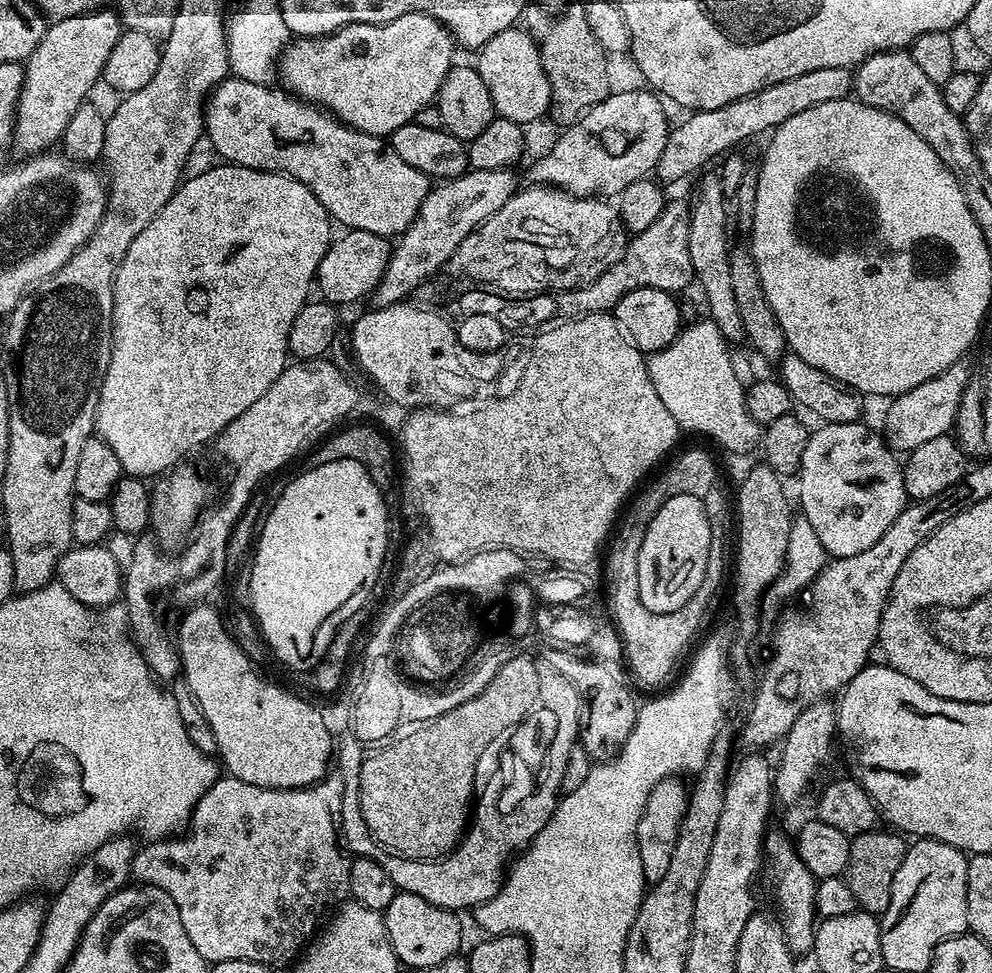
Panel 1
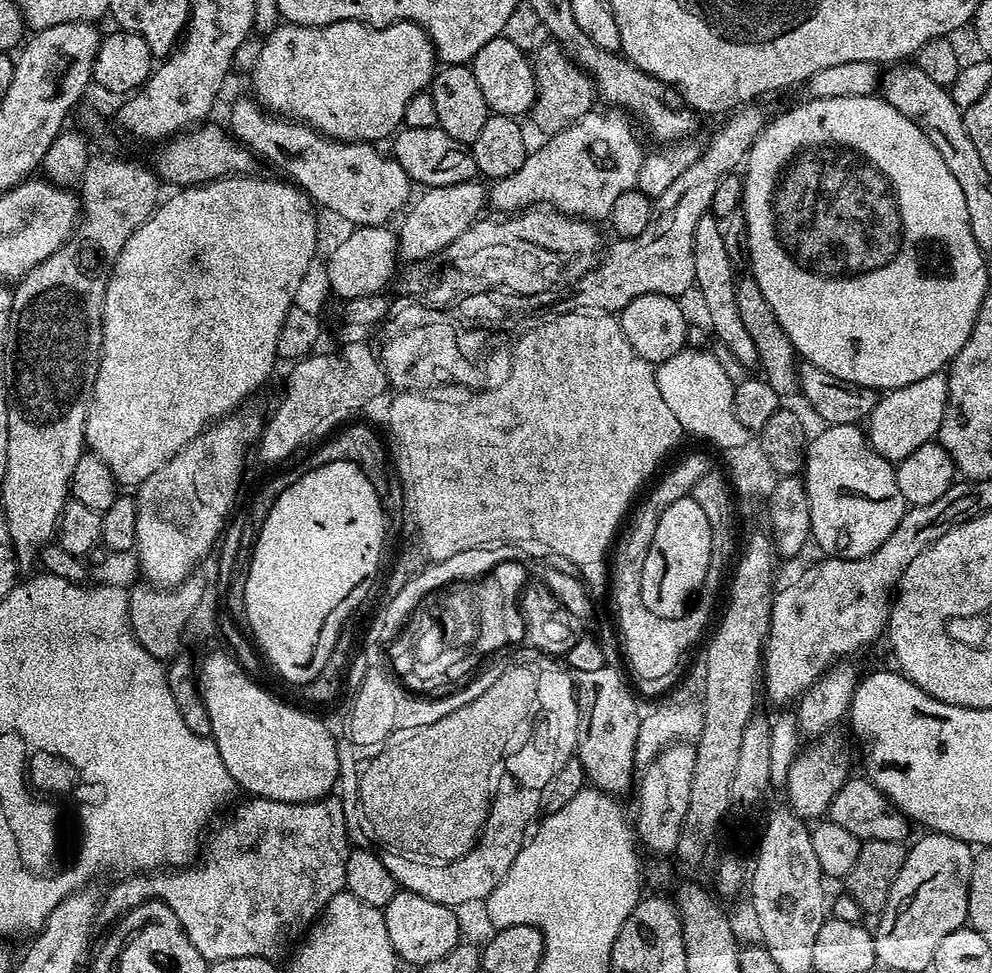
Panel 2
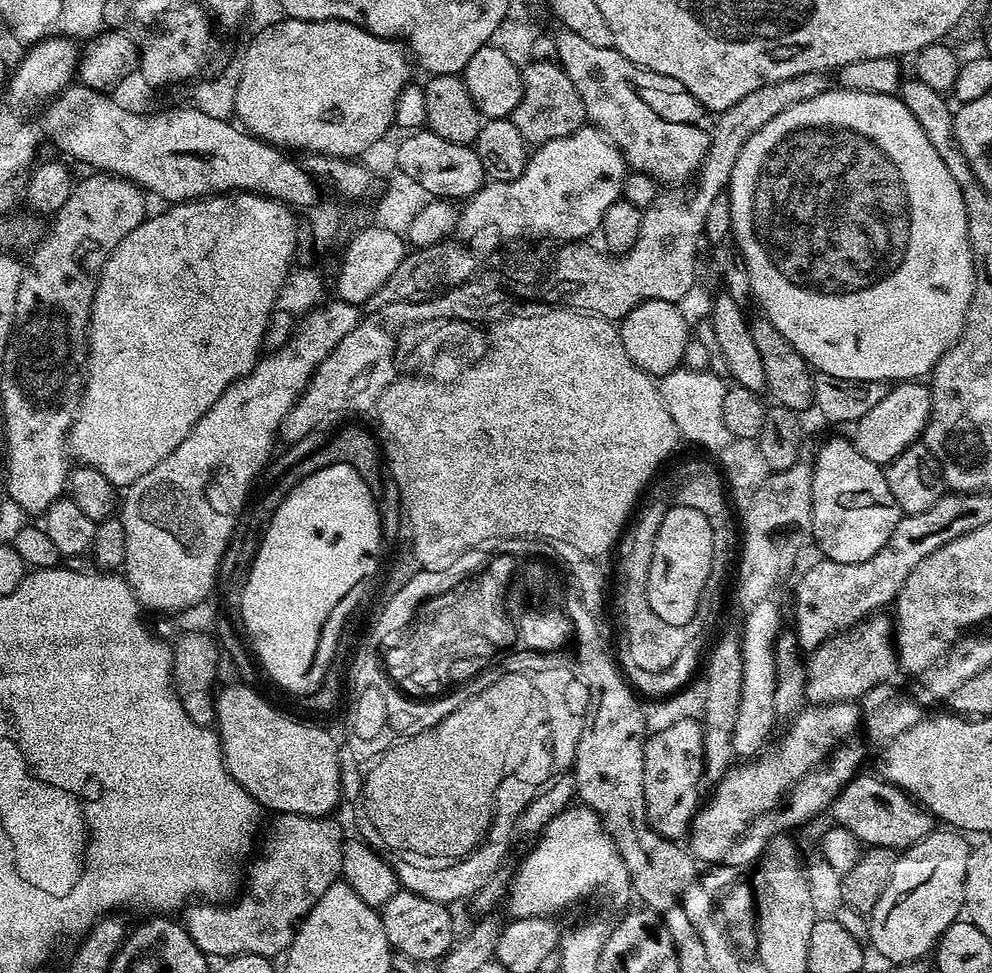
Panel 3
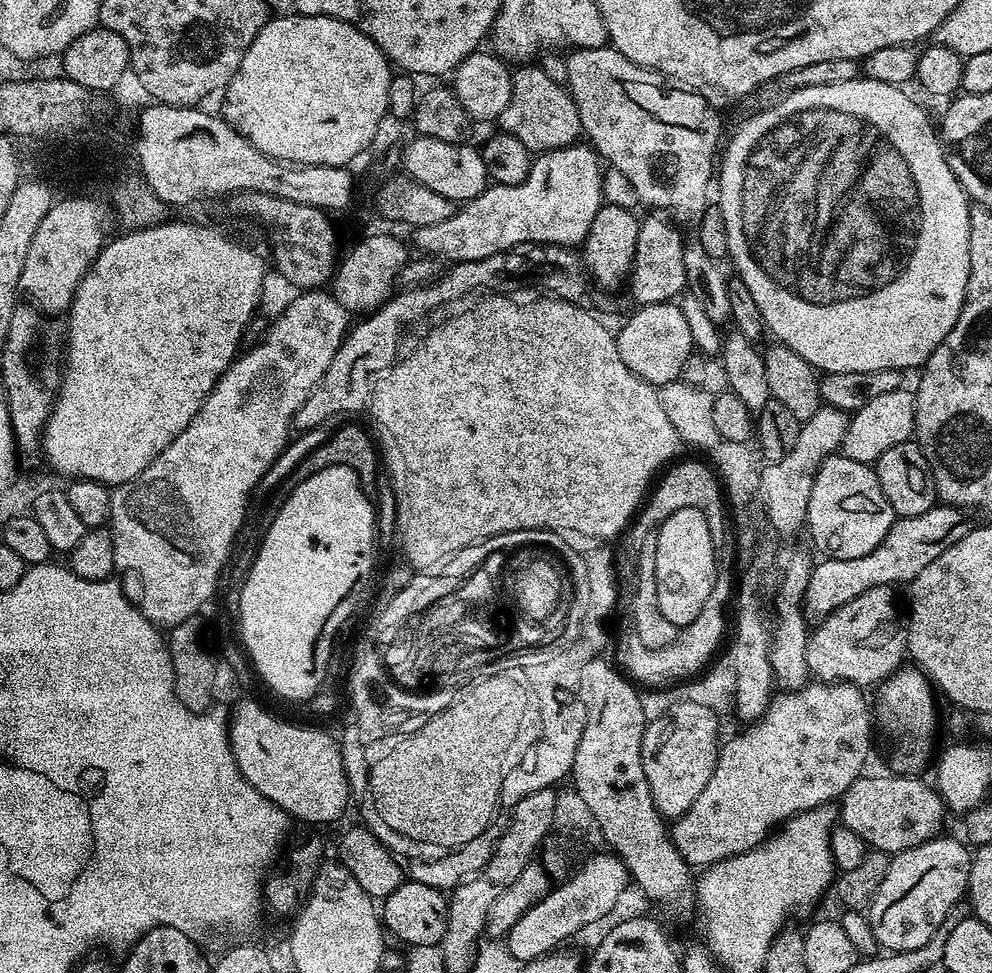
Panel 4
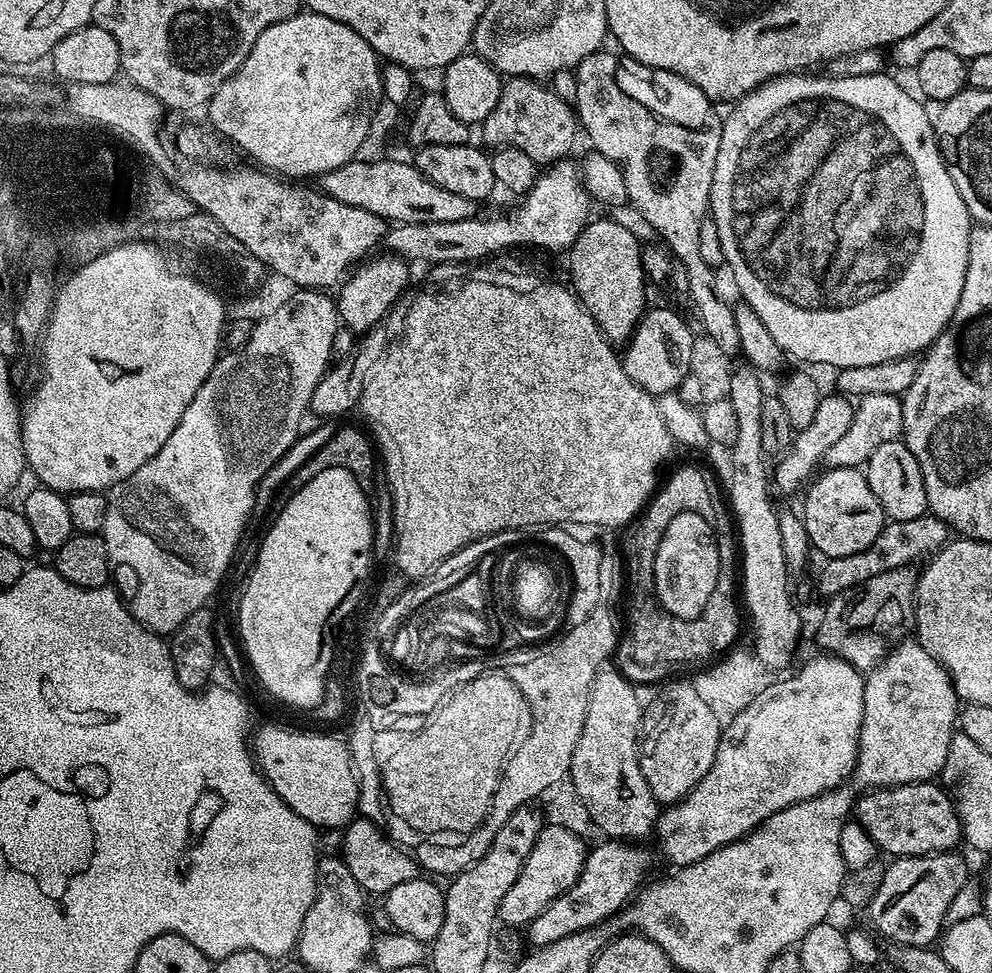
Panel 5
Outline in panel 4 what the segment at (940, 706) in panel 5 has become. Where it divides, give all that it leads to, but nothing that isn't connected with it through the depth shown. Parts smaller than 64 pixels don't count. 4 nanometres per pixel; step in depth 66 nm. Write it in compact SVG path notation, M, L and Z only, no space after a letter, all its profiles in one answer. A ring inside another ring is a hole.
M901 666L879 685L880 701L875 701L874 712L878 724L896 735L897 744L892 748L892 764L897 773L916 774L928 760L932 744L928 739L938 730L938 703L934 685L919 668Z

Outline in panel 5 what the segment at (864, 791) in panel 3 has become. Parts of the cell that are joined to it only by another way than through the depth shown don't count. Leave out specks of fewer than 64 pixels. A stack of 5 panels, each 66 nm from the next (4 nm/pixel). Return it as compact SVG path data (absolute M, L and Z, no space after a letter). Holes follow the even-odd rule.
M936 782L923 784L899 784L893 788L873 788L865 791L864 797L857 799L854 804L854 818L870 834L881 853L889 852L889 857L929 856L935 852L950 852L960 844L962 837L959 824L959 814L953 797L943 792L945 789Z

